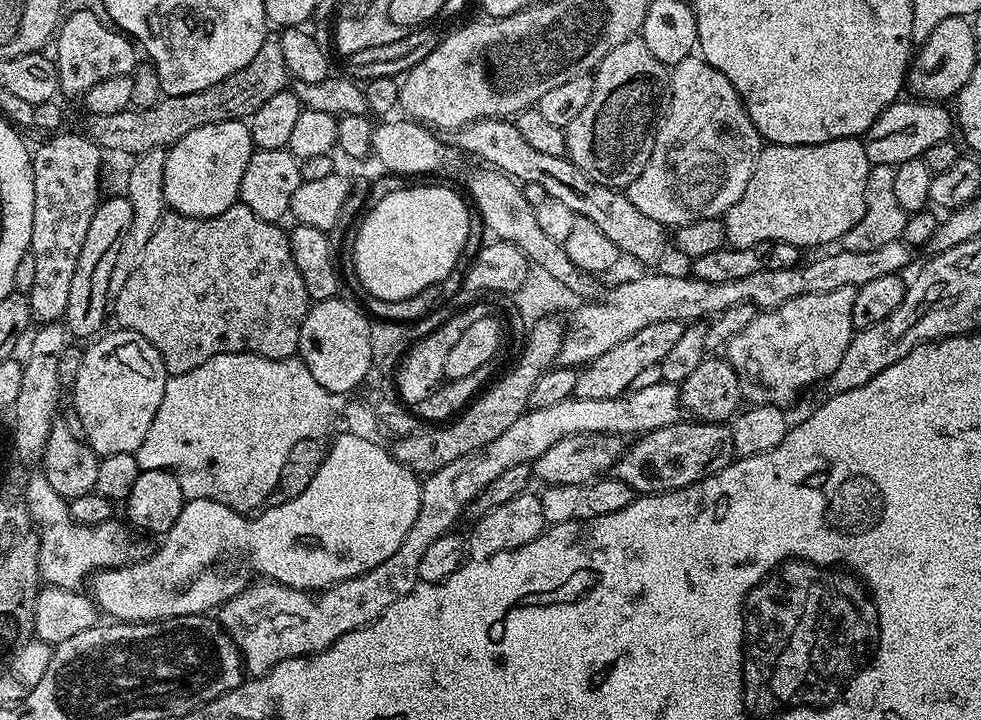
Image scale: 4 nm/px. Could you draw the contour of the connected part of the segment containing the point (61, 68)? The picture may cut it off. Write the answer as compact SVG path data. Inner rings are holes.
M68 12L54 37L54 48L55 44L56 73L60 75L60 92L64 94L83 94L91 90L94 82L102 82L102 78L129 75L138 63L137 45L125 33L89 12Z

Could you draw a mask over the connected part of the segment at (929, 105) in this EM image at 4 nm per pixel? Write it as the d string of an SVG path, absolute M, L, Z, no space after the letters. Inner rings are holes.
M901 98L891 104L869 126L862 139L870 163L897 165L923 157L930 146L949 139L954 132L954 116L943 103L921 102L919 99ZM920 103L920 104L919 104Z

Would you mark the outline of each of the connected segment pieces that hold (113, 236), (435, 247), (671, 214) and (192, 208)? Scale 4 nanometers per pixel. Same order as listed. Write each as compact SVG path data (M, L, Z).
M124 194L101 199L94 218L90 218L90 230L86 230L86 242L82 242L82 254L78 254L78 270L74 270L74 279L70 282L70 302L66 302L62 317L73 337L92 338L105 327L104 318L110 314L110 273L118 262L118 250L122 250L126 234L130 234L130 222L134 222L134 206L130 206Z
M424 184L421 188L407 186L367 209L368 217L358 224L360 229L352 248L352 264L361 286L369 292L367 295L371 299L398 302L418 294L418 290L426 290L426 286L439 284L457 271L456 263L462 260L467 231L470 230L470 208L465 197L461 196L454 189L443 188L440 184Z
M687 56L671 69L668 106L656 130L650 162L646 162L646 170L642 170L642 174L628 184L628 197L634 206L638 206L638 210L642 210L642 214L665 226L683 226L723 217L730 206L742 198L756 169L761 147L760 131L754 126L730 78L726 78L722 70L712 66L703 56Z
M242 120L198 126L167 149L164 158L164 202L177 216L210 218L222 214L240 198L242 174L250 162L254 145L248 124Z

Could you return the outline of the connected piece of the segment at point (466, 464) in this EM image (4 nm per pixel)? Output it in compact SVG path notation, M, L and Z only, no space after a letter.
M659 380L654 386L642 386L642 390L629 391L616 398L582 398L574 394L562 402L557 402L555 406L529 408L518 418L518 422L514 422L514 426L509 426L503 434L498 434L498 438L494 438L494 442L486 442L486 446L450 462L450 466L442 466L442 470L431 473L421 483L418 518L414 522L414 526L410 526L410 534L406 534L402 546L398 546L398 550L394 550L394 554L390 554L390 558L386 558L386 562L378 562L378 566L374 566L374 570L366 570L354 578L343 580L333 584L330 588L323 589L317 595L320 596L317 600L312 597L315 595L311 591L302 588L291 588L275 582L249 583L248 587L242 589L237 596L220 605L218 609L220 627L236 643L243 667L246 669L247 675L252 678L265 676L275 664L286 658L311 656L314 652L326 650L331 644L338 642L338 638L342 638L342 634L350 634L350 630L358 630L362 626L374 622L379 616L386 614L386 610L390 606L394 606L394 602L398 602L398 598L406 598L406 594L414 591L418 583L418 562L422 562L422 554L426 554L430 542L434 542L434 538L442 538L447 532L453 531L457 527L455 525L456 519L460 515L462 517L465 515L468 505L475 500L477 494L486 490L486 486L490 486L490 482L494 482L494 478L498 478L498 474L510 470L510 466L532 464L539 456L546 454L546 450L550 450L550 446L554 446L554 442L562 442L562 438L574 434L605 432L606 434L632 438L637 434L653 432L662 426L679 424L681 420L680 389L677 385L669 384L667 380Z

